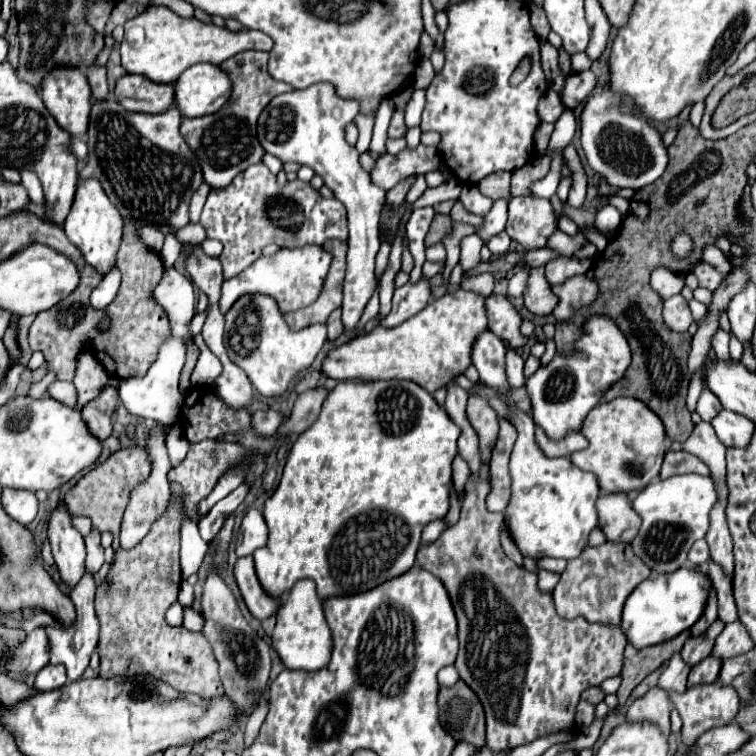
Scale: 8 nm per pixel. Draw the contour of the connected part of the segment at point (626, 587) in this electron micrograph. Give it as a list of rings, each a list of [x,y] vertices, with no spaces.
[[[605,542],[601,546],[587,546],[579,558],[567,562],[561,580],[553,590],[555,608],[567,620],[583,616],[591,624],[597,622],[603,626],[619,626],[627,596],[639,582],[649,578],[651,572],[653,570],[649,566],[643,566],[643,562],[635,558],[631,544]]]

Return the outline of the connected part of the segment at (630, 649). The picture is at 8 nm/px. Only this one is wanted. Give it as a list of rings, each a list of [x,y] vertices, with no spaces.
[[[689,630],[667,640],[661,642],[659,646],[649,646],[643,650],[635,650],[635,646],[627,644],[625,650],[625,660],[623,660],[623,670],[619,674],[621,678],[621,686],[617,690],[617,698],[619,698],[619,706],[625,704],[625,700],[629,698],[631,690],[655,668],[659,668],[663,662],[667,662],[671,658],[671,654],[679,652],[685,644],[685,640],[689,638]]]

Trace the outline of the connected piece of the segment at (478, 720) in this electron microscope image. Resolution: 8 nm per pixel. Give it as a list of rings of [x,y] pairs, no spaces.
[[[463,680],[439,690],[439,718],[459,742],[485,746],[485,712],[477,694]]]

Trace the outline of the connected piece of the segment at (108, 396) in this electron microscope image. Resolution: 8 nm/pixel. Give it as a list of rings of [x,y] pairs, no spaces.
[[[105,384],[99,390],[99,396],[95,396],[93,400],[89,400],[81,414],[83,420],[87,422],[87,428],[91,430],[91,434],[95,434],[95,438],[105,440],[111,434],[113,428],[113,412],[117,408],[119,402],[119,394],[117,394],[117,386]]]

